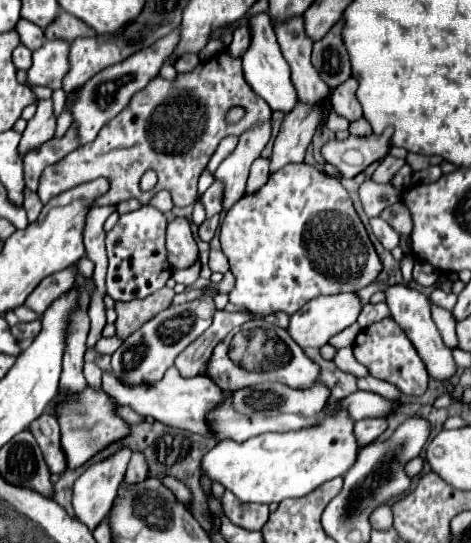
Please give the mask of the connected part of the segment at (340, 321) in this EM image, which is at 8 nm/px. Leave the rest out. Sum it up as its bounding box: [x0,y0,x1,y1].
[288,292,362,348]

